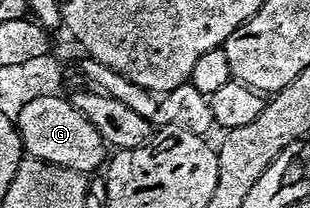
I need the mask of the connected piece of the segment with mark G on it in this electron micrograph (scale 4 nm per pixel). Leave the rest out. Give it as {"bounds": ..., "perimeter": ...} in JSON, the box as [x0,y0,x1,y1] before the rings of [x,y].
{"bounds":[17,95,109,176],"perimeter":[[[43,95],[29,101],[29,104],[21,108],[17,125],[23,149],[32,158],[88,176],[94,175],[98,171],[95,169],[99,165],[100,169],[108,161],[109,147],[103,141],[101,132],[97,132],[97,128],[93,128],[87,117],[66,97]]]}

